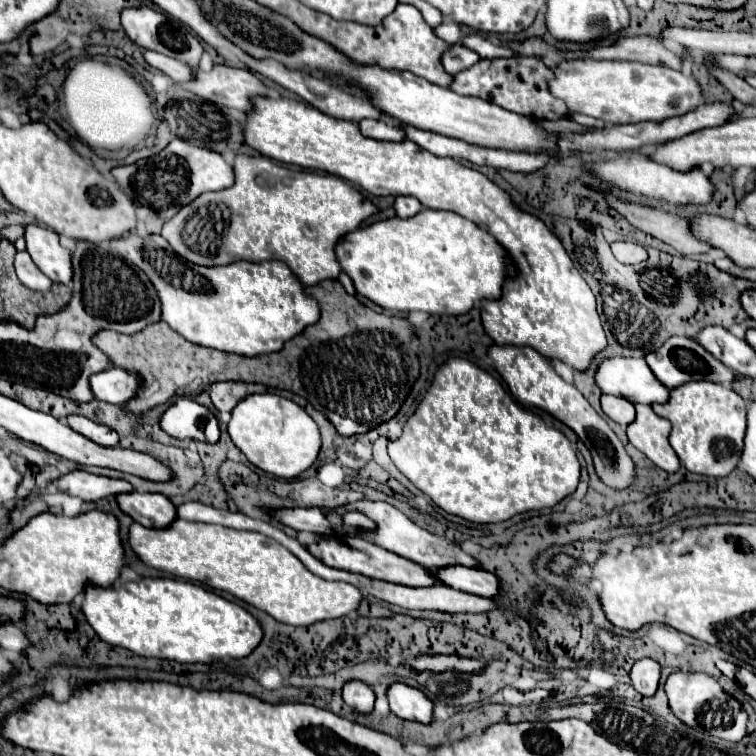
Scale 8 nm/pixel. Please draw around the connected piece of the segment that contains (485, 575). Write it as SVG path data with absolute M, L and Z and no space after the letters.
M453 565L449 569L439 569L435 573L437 573L437 577L441 577L441 581L445 581L445 585L451 585L453 589L461 589L461 591L481 595L481 597L499 595L501 579L491 571Z

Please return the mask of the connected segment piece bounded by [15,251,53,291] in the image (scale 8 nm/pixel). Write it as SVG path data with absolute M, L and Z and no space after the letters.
M23 251L23 253L17 253L15 255L15 271L17 271L17 277L33 291L49 291L53 281L49 281L41 271L39 267L31 261L29 253Z

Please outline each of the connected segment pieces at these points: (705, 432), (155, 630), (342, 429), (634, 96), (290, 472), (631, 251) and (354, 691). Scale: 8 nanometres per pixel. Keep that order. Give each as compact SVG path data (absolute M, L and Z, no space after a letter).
M711 381L685 383L671 391L667 403L655 403L653 411L671 421L673 431L669 443L687 471L707 477L725 477L737 467L747 429L747 403L733 389Z
M139 579L137 583L127 583L121 587L101 589L89 585L85 591L83 613L95 633L117 647L129 649L141 657L171 659L177 663L215 663L225 659L247 657L263 639L263 629L259 621L241 605L223 599L221 595L203 589L201 585L181 581L181 579Z
M321 281L305 291L319 301L321 319L285 343L279 357L291 361L291 369L289 365L277 363L277 353L243 357L189 343L165 321L153 323L135 335L99 331L93 343L109 355L113 365L143 377L139 395L125 405L125 409L133 413L161 405L173 395L185 395L191 383L195 383L193 393L197 393L201 391L199 387L217 381L245 381L263 383L273 389L289 389L305 397L317 411L325 413L343 437L367 433L387 423L401 409L419 377L417 349L413 343L417 329L405 317L401 317L399 325L393 315L367 309L355 297L347 295L339 281Z
M563 59L557 67L551 67L551 71L553 79L547 81L547 89L553 97L565 101L569 111L601 119L607 125L663 121L687 113L701 103L697 81L665 65L655 67L633 61Z
M273 393L245 397L245 401L237 403L231 413L227 431L231 441L241 449L249 463L281 479L299 477L305 469L313 465L321 449L319 429L313 419L291 399Z
M613 243L611 249L621 263L641 263L647 259L647 251L635 243Z
M349 681L343 689L343 699L357 713L371 713L375 693L369 689L369 685L361 685L361 681Z

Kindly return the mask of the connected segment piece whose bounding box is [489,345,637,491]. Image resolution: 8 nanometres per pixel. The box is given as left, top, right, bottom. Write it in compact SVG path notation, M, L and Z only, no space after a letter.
M493 345L489 349L489 357L495 361L495 367L497 367L499 375L503 377L503 381L507 383L511 395L523 407L543 409L577 433L577 437L593 453L591 457L595 461L595 471L607 487L615 489L615 491L623 491L623 489L633 487L637 473L635 473L635 463L631 461L631 457L625 451L625 445L619 441L619 437L613 433L613 429L607 425L607 421L589 405L589 401L573 385L565 383L555 373L551 363L547 363L547 359L543 355L539 355L533 347Z

